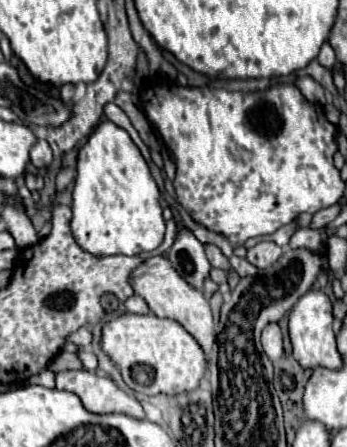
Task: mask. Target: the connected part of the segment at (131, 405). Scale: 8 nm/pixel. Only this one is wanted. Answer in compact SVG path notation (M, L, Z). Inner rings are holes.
M86 369L56 373L56 389L76 393L90 413L124 413L136 419L146 417L140 401L120 391L110 377L96 377Z

